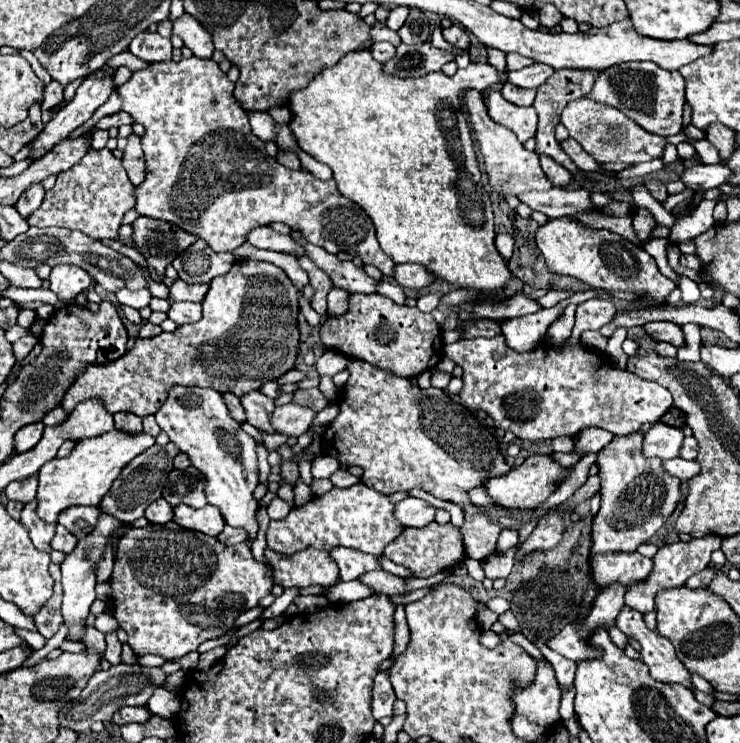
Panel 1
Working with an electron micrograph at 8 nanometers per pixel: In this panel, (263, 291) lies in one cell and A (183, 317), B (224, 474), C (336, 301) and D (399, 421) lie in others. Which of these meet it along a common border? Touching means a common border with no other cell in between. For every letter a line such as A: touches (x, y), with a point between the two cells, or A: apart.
A: touches (197, 320)
B: touches (186, 386)
C: apart
D: apart

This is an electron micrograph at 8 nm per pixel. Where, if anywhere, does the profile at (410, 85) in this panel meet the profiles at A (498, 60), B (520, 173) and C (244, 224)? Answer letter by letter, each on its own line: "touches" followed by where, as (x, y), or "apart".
A: touches (495, 66)
B: touches (466, 118)
C: touches (369, 217)

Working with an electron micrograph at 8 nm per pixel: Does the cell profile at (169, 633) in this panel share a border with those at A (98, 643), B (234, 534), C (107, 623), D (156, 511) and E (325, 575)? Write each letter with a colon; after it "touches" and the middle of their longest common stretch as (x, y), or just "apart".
A: apart
B: touches (229, 545)
C: touches (117, 620)
D: touches (160, 524)
E: touches (273, 575)

